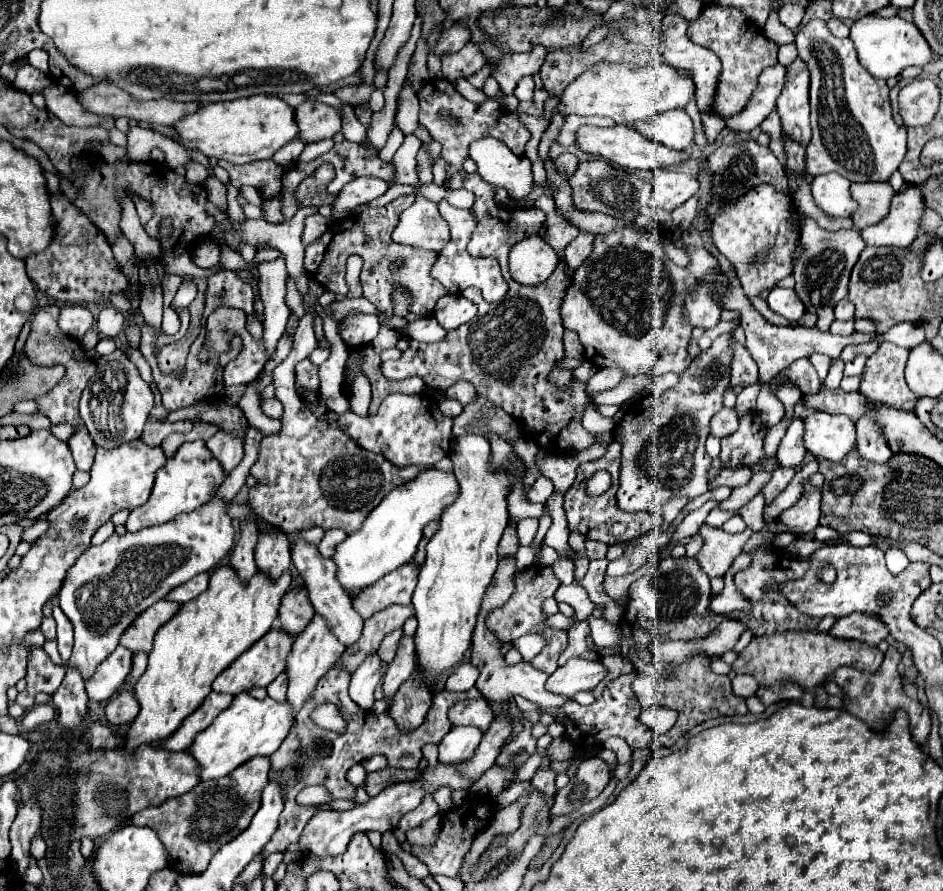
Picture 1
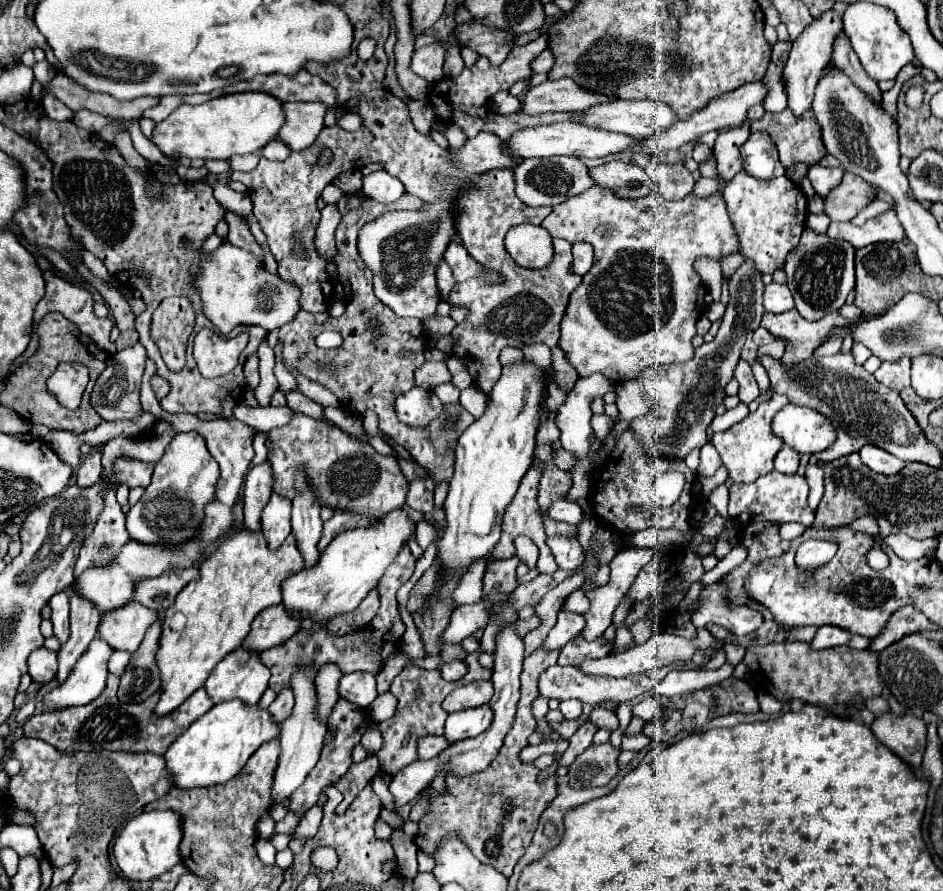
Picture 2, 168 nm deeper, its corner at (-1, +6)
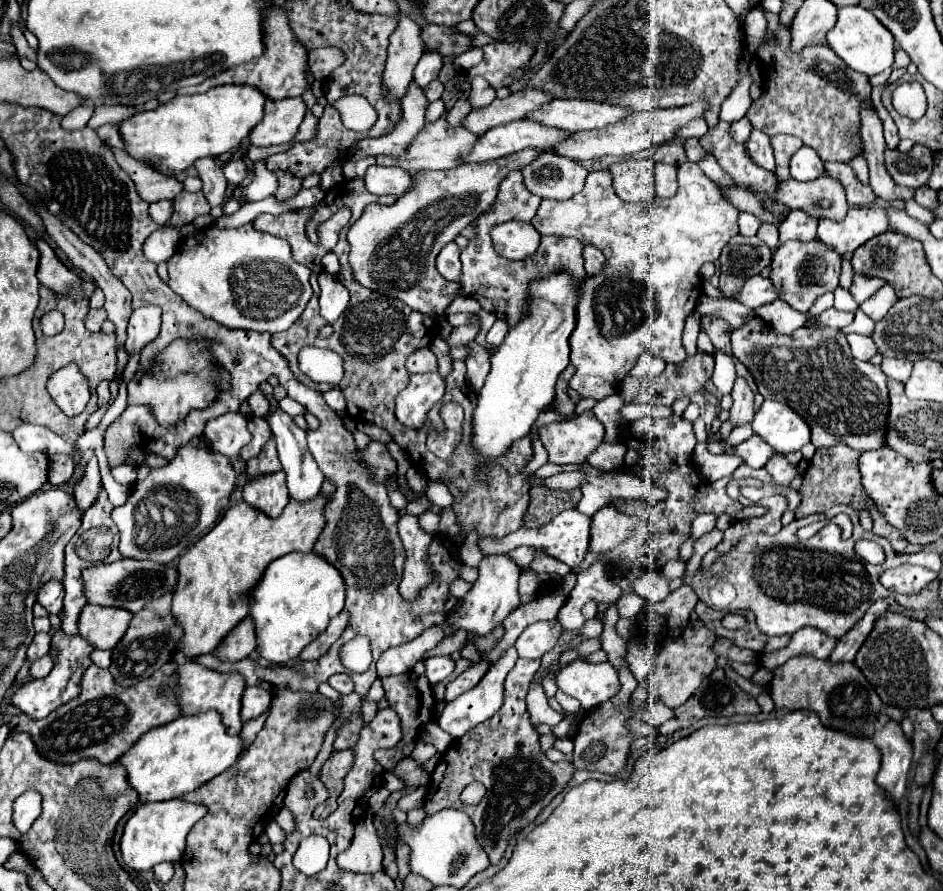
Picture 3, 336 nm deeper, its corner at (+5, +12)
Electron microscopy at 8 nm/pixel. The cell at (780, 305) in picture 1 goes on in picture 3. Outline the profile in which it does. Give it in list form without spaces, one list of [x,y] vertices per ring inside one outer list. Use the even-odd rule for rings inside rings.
[[[764,276],[748,278],[744,288],[738,292],[738,302],[748,306],[750,310],[766,306],[766,304],[772,304],[774,300],[778,300],[776,286],[772,284],[772,280],[764,278]]]

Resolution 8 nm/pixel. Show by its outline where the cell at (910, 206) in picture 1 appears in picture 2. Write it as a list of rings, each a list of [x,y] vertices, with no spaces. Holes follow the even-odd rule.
[[[894,210],[868,220],[864,226],[854,226],[850,222],[832,222],[826,232],[834,240],[846,240],[854,248],[862,248],[874,242],[898,242],[904,238],[902,224],[898,222]]]

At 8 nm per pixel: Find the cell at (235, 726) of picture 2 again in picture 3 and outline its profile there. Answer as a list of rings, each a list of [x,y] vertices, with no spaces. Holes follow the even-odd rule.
[[[208,710],[194,716],[180,716],[166,726],[146,732],[134,744],[134,748],[118,760],[118,764],[126,768],[128,782],[134,790],[138,790],[140,800],[158,802],[192,792],[204,782],[222,774],[232,764],[236,764],[242,750],[244,740],[240,734],[228,734],[220,712]]]

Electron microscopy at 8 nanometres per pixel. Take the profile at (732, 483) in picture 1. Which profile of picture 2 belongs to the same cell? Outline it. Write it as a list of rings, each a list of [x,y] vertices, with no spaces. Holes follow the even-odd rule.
[[[711,443],[710,446],[702,446],[702,450],[700,450],[698,474],[700,474],[700,476],[712,476],[720,466],[722,466],[722,460],[720,460],[716,448],[714,448]]]

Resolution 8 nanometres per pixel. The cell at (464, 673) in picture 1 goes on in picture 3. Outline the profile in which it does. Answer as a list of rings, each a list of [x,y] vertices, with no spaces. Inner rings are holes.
[[[430,656],[426,660],[426,678],[430,684],[442,682],[454,670],[454,660],[450,656]]]

